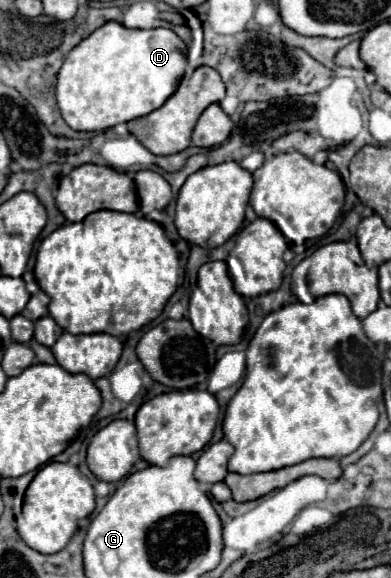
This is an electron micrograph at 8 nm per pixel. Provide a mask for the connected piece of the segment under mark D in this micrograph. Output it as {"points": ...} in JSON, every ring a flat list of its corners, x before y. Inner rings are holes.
{"points":[[106,22,84,38,64,60,56,100,66,124,74,130,104,132,160,108,178,88,186,70,186,44,170,28,130,30]]}

